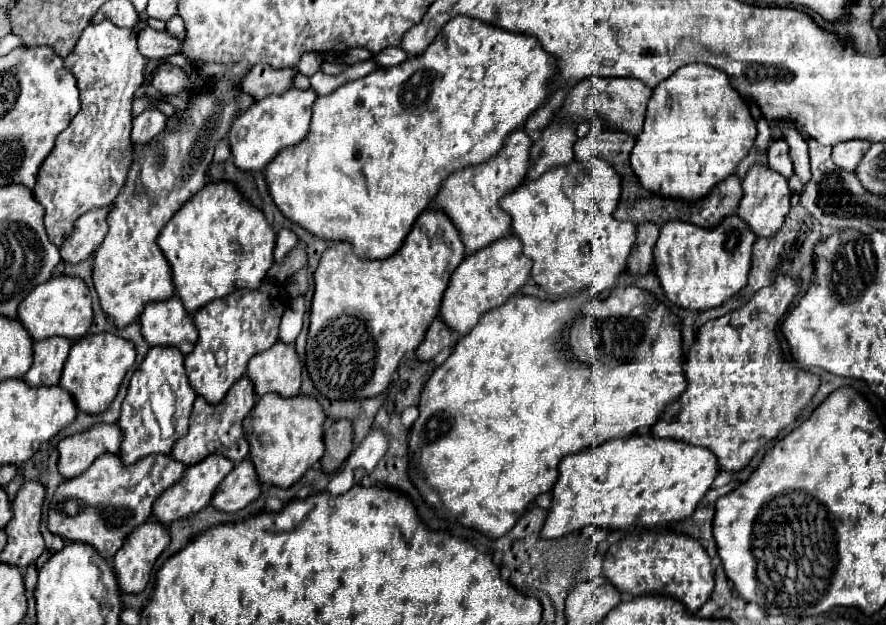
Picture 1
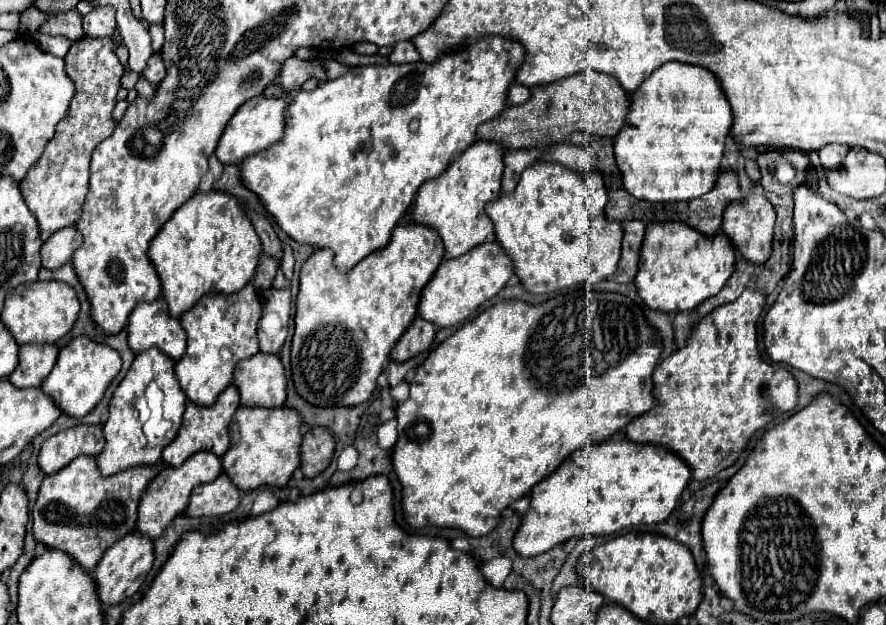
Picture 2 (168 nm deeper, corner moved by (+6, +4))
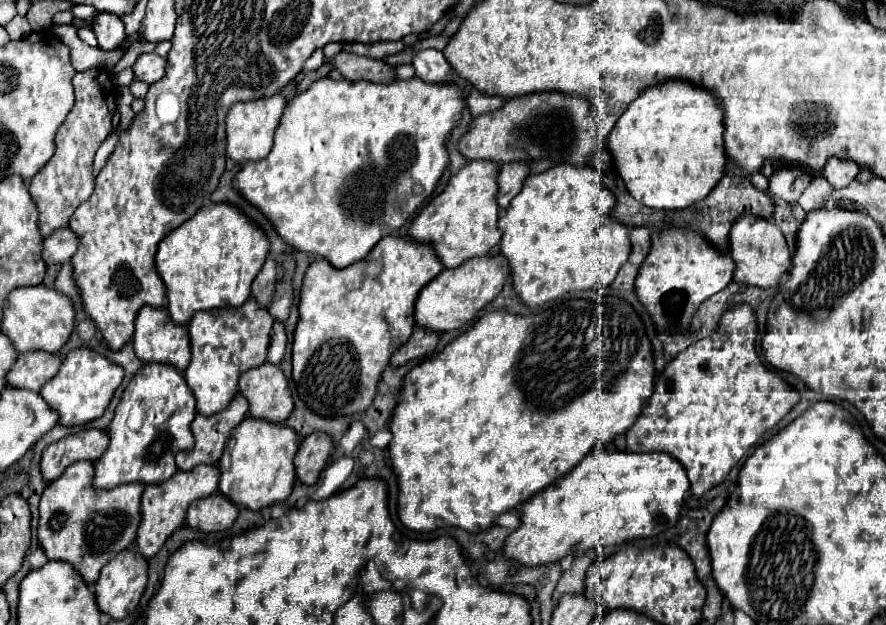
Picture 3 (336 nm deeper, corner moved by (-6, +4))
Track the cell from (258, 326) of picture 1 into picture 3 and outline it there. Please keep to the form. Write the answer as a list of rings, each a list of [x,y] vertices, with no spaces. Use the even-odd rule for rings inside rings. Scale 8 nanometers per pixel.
[[[252,298],[236,310],[222,308],[194,314],[188,324],[192,360],[184,372],[184,378],[194,392],[198,414],[212,416],[224,410],[230,404],[232,396],[236,396],[238,392],[240,374],[266,362],[272,324],[274,320],[266,312],[266,308],[260,308]]]

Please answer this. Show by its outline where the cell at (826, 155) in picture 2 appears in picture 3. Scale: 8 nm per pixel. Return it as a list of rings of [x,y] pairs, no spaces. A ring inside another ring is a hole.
[[[830,158],[822,176],[828,180],[832,188],[844,188],[848,186],[858,174],[858,168],[852,160],[840,160],[840,158]]]

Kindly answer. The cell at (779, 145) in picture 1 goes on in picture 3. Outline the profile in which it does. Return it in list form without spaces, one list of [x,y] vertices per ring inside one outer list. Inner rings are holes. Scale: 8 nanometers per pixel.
[[[784,166],[784,168],[778,168],[772,178],[770,178],[770,186],[768,190],[782,198],[784,202],[790,202],[790,204],[796,204],[796,200],[800,198],[800,194],[806,190],[806,186],[810,184],[810,178],[812,174],[804,172],[802,168],[796,168],[796,166]]]

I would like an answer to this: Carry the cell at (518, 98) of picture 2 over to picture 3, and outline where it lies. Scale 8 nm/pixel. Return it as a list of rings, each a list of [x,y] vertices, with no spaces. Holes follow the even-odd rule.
[[[470,88],[470,94],[468,94],[468,106],[470,106],[470,112],[472,116],[478,116],[482,112],[492,112],[494,108],[502,106],[504,100],[502,98],[492,98],[492,96],[484,96],[480,90],[476,88]]]

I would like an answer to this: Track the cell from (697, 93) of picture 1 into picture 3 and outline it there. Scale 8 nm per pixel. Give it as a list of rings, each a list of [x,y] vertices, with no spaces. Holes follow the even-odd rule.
[[[668,82],[662,86],[652,86],[644,94],[640,94],[632,104],[628,104],[624,114],[616,120],[608,136],[608,150],[628,192],[638,202],[654,210],[688,208],[704,196],[708,196],[708,192],[718,184],[718,180],[724,174],[726,154],[722,110],[718,108],[718,102],[712,98],[712,92],[706,92],[704,88],[694,88],[688,82]]]

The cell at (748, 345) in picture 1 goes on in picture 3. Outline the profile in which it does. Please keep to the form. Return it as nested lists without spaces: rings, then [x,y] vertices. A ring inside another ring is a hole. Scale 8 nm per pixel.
[[[738,304],[722,316],[720,326],[712,336],[694,342],[664,368],[644,412],[626,432],[626,448],[630,452],[672,454],[688,474],[692,496],[700,498],[710,488],[718,486],[744,458],[750,446],[754,446],[766,430],[776,426],[798,404],[798,400],[798,392],[792,392],[776,372],[760,362],[756,354],[756,316],[748,304]]]

